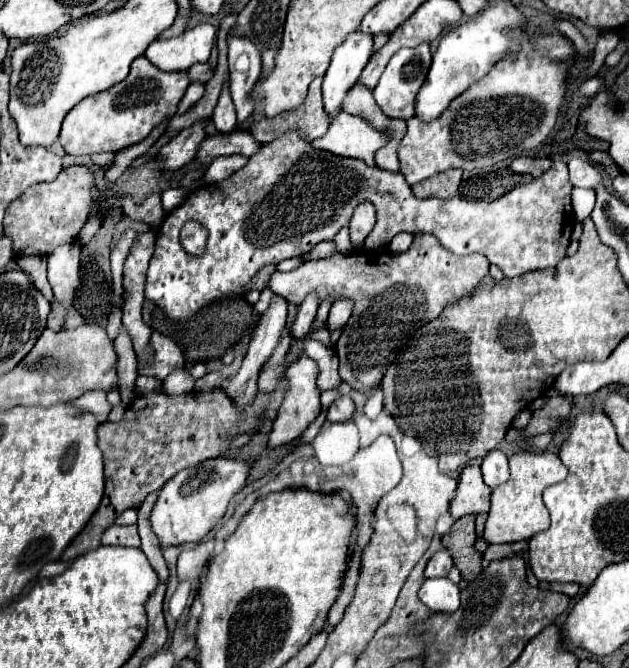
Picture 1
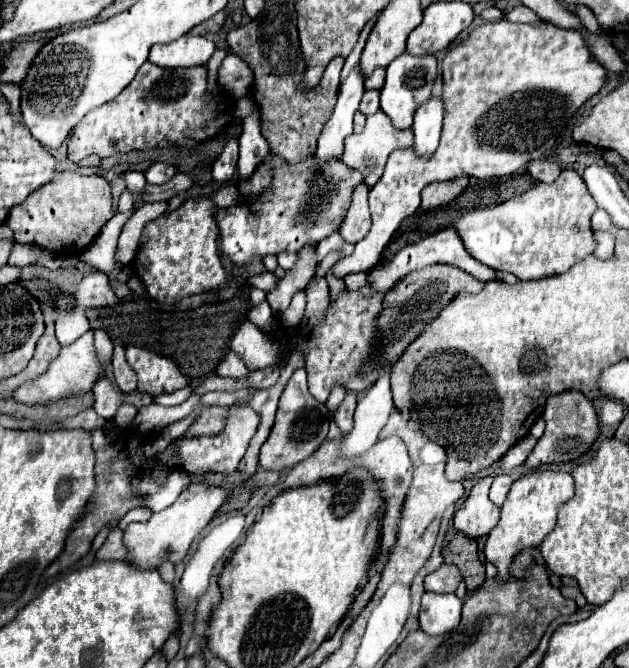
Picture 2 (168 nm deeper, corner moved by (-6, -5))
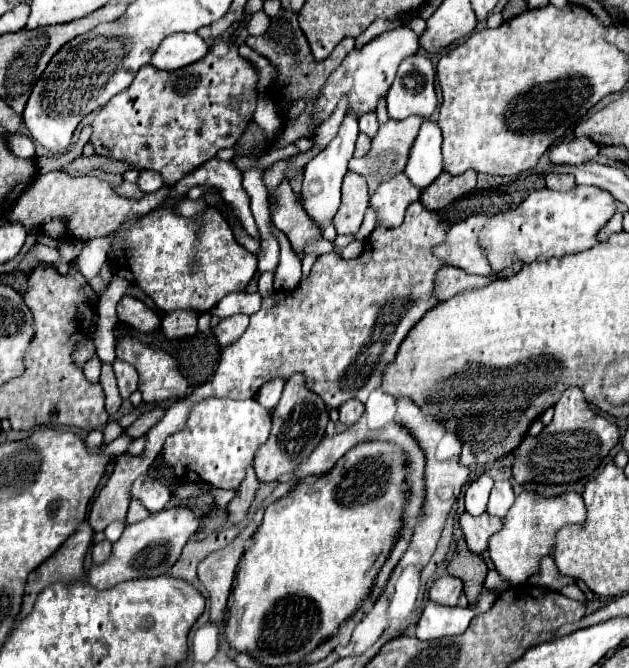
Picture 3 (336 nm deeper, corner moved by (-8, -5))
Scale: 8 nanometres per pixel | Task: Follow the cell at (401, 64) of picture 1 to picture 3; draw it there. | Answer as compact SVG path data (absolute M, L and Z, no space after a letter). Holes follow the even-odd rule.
M420 54L404 60L390 92L386 94L386 102L392 120L404 120L414 114L430 118L438 106L432 62Z

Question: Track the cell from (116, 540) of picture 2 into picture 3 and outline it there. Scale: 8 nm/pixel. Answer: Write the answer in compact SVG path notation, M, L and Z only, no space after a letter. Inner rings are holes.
M108 540L96 542L96 544L92 546L92 560L94 560L96 564L102 564L104 560L108 560L108 556L110 556L110 548L112 548L112 544L110 544Z

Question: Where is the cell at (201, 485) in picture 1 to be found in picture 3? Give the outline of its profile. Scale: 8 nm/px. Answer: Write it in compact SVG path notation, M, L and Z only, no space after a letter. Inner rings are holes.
M170 508L150 514L142 522L126 524L120 540L112 544L110 558L102 564L92 564L92 568L88 570L88 584L96 590L106 590L124 580L168 574L168 570L180 558L184 544L198 530L198 526L200 526L200 516L194 516L190 508Z

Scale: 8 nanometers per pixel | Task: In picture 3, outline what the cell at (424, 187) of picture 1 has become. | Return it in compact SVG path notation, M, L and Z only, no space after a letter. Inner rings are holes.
M468 170L460 176L452 176L448 172L442 172L430 186L428 190L422 192L420 202L428 208L428 210L440 210L444 206L448 206L450 202L454 202L456 198L472 192L476 186L476 172Z

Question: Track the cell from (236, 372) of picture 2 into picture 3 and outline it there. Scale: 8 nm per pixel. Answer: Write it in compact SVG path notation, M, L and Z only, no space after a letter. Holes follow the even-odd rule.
M418 200L408 206L400 226L376 226L366 238L364 252L358 258L344 260L334 252L322 254L300 288L266 296L262 308L250 316L246 332L234 344L222 348L212 382L198 386L188 398L174 402L166 410L162 420L146 434L148 442L140 456L132 458L122 454L116 458L112 476L90 508L88 522L94 532L102 532L114 520L126 522L134 480L148 472L164 440L184 428L194 402L210 396L234 400L254 398L262 384L274 378L288 380L296 372L306 376L308 388L316 392L328 408L340 408L350 398L366 402L368 394L380 386L382 370L394 360L410 328L438 304L434 282L446 262L436 258L432 250L446 240L448 230L448 224L436 212L426 210Z

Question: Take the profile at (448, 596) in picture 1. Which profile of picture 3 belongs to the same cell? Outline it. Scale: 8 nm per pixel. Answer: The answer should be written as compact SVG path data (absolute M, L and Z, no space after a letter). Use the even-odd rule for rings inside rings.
M484 592L476 605L471 608L460 608L460 606L452 608L452 606L428 602L422 610L414 634L420 640L438 640L444 636L456 636L468 628L474 616L489 610L495 601L494 594Z

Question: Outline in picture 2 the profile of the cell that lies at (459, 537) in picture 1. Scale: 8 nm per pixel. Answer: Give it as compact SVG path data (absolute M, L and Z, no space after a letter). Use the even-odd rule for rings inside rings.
M456 534L450 544L442 550L446 564L456 564L462 572L462 578L468 586L468 590L476 590L486 580L484 576L484 564L478 560L478 544L466 534Z

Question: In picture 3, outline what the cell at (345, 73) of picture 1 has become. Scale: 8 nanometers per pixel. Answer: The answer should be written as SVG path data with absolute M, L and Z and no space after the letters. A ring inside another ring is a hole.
M346 114L336 138L316 156L312 158L306 168L304 168L304 178L302 178L302 204L304 210L308 212L308 216L312 218L314 226L318 226L320 230L332 222L334 214L338 212L340 206L340 186L342 186L342 178L348 172L348 160L354 154L354 142L358 136L358 120L352 114Z

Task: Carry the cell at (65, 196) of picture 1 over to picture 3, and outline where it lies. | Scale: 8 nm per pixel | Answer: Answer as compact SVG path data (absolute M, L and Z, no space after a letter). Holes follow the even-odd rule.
M56 170L56 172L48 172L48 174L38 174L6 216L8 216L8 220L22 222L26 226L26 230L40 228L42 224L46 224L48 220L52 220L56 216L66 216L68 234L72 238L92 240L98 236L112 234L120 224L124 224L130 218L148 214L150 210L154 210L162 202L166 202L168 196L170 196L170 186L164 186L152 194L146 194L140 200L122 198L122 196L116 196L116 192L112 192L108 182L104 182L96 176L72 178L72 176Z

